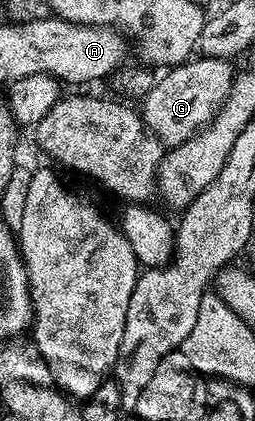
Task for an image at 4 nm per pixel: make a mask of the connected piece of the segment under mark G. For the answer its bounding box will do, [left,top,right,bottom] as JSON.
[140,57,236,148]

